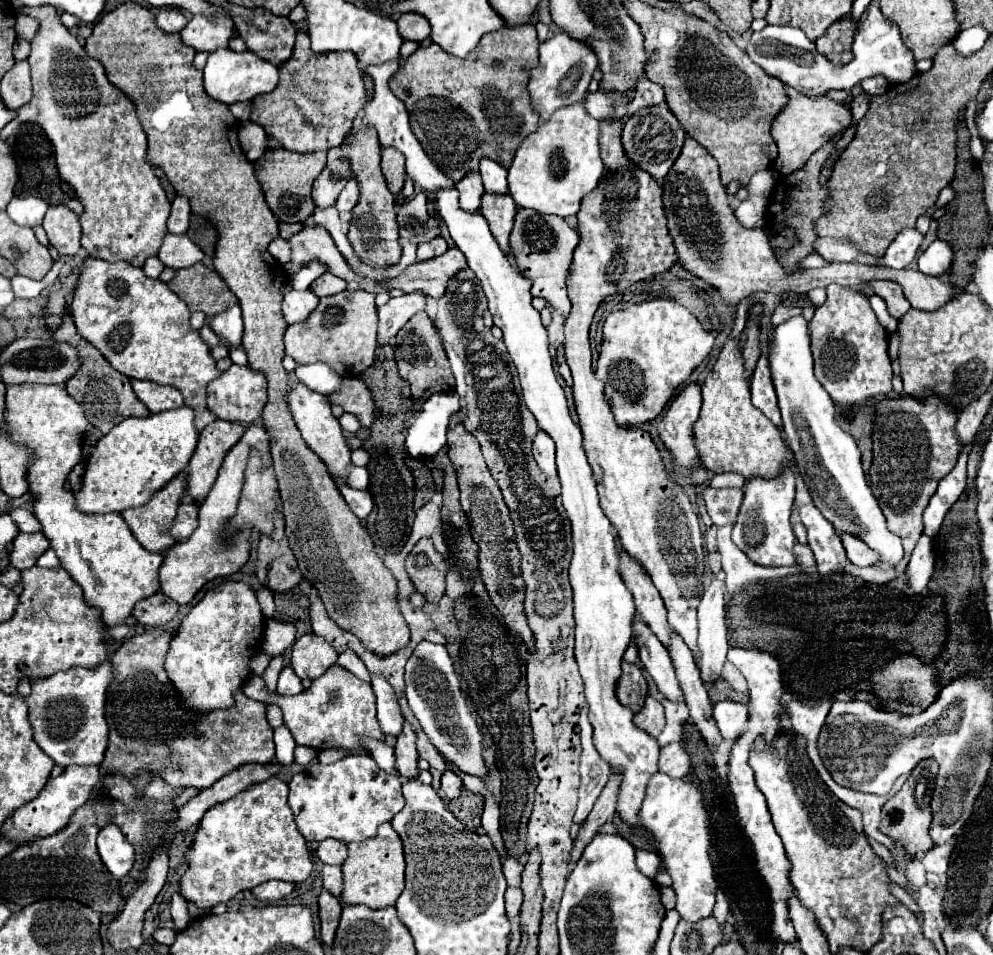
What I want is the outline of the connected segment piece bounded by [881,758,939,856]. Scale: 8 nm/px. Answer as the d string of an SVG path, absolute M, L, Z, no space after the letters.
M933 758L921 760L913 768L913 772L907 778L907 782L903 784L903 788L883 806L881 832L891 836L893 840L903 840L903 844L911 856L915 856L917 852L927 852L933 846L933 842L929 838L929 826L931 826L929 802L931 802L931 792L935 788L937 770L939 770L939 766L937 766L937 762L933 762Z

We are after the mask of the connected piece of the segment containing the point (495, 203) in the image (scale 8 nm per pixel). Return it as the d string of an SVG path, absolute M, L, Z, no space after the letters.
M483 194L483 202L479 212L489 222L491 234L497 238L497 244L505 254L509 254L509 234L513 228L513 220L517 214L517 204L509 194L495 196L495 194Z

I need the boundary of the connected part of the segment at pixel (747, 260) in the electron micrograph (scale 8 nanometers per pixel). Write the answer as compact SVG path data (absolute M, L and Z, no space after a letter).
M693 138L685 140L677 162L663 178L663 206L667 216L667 230L677 250L677 262L693 276L711 284L721 296L721 300L727 304L739 304L743 298L756 292L805 294L815 286L825 288L833 282L841 286L859 286L861 282L869 280L893 280L901 284L911 308L935 312L941 310L941 306L945 306L947 302L951 302L951 298L957 298L957 294L967 292L965 288L957 288L949 280L921 274L919 270L909 268L893 270L885 266L831 262L815 270L801 270L795 274L783 272L783 268L773 256L765 228L745 228L737 220L733 208L729 206L725 186L719 180L717 162Z

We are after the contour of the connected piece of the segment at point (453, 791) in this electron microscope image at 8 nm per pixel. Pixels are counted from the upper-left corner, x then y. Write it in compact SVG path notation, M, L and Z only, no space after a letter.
M451 770L443 772L443 776L441 776L441 794L443 794L445 800L457 798L461 794L461 786L463 786L463 782L455 772L451 772Z

